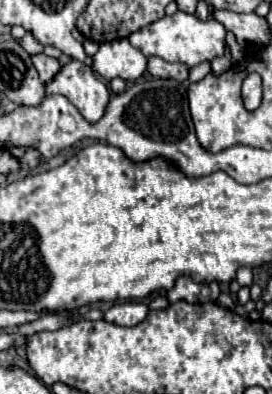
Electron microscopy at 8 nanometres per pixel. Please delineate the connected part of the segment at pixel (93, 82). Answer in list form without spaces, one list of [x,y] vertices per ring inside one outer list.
[[[69,60],[45,90],[47,94],[61,94],[71,100],[87,122],[99,122],[111,98],[109,88],[93,74],[93,70],[77,60]]]

